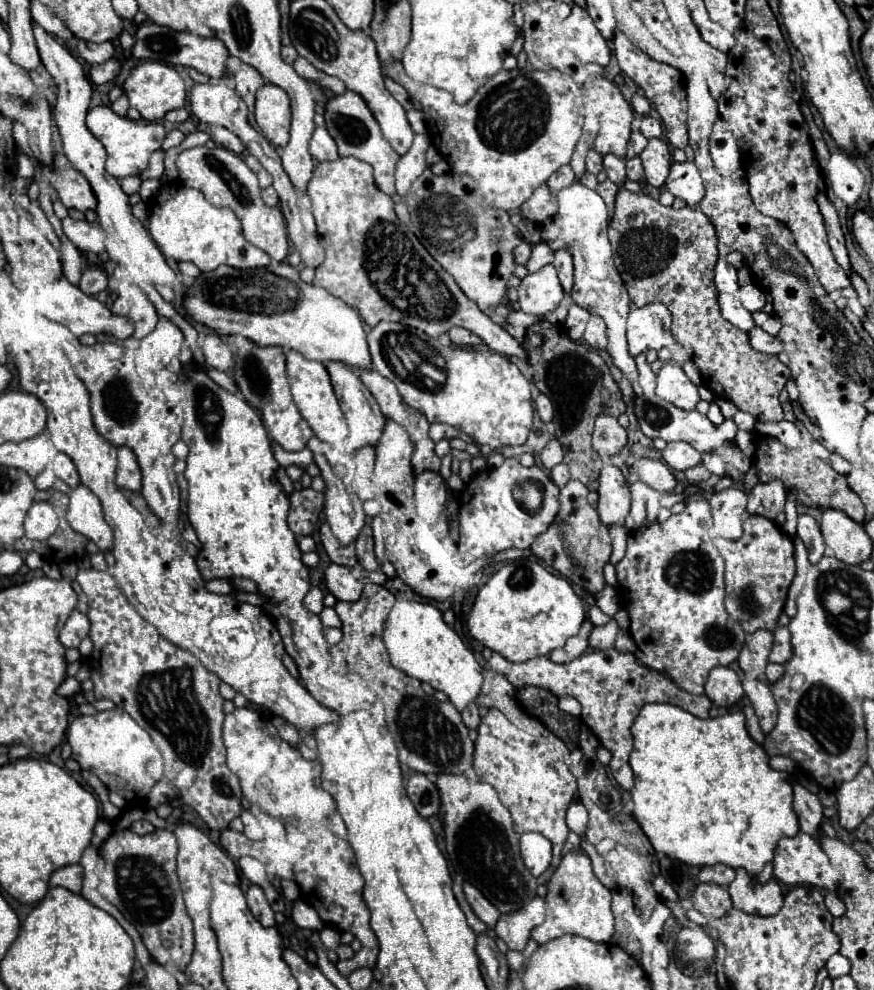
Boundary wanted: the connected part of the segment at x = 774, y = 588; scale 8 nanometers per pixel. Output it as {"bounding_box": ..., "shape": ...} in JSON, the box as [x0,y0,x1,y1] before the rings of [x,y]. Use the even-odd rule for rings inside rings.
{"bounding_box":[713,516,795,632],"shape":[[[749,516],[745,520],[745,532],[739,540],[729,540],[726,538],[713,538],[713,544],[717,546],[719,554],[723,556],[723,566],[725,566],[724,578],[727,598],[725,598],[725,608],[729,612],[731,618],[739,620],[743,624],[743,628],[747,632],[753,632],[757,628],[765,628],[765,630],[775,630],[777,620],[783,612],[783,604],[785,604],[785,596],[787,596],[787,588],[790,587],[793,578],[795,578],[795,558],[793,558],[793,540],[791,536],[787,536],[785,532],[781,532],[781,528],[765,518],[765,516]],[[765,590],[769,592],[767,600],[761,600],[757,594]]]}

